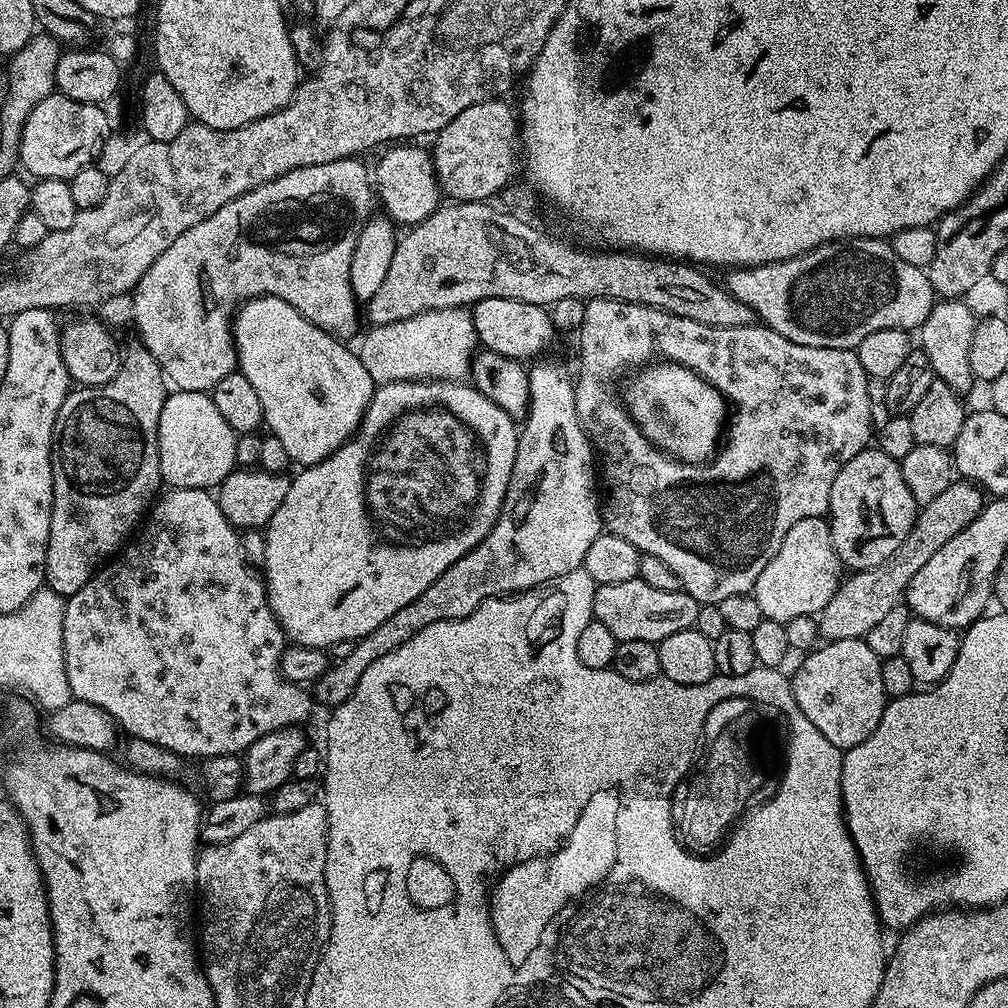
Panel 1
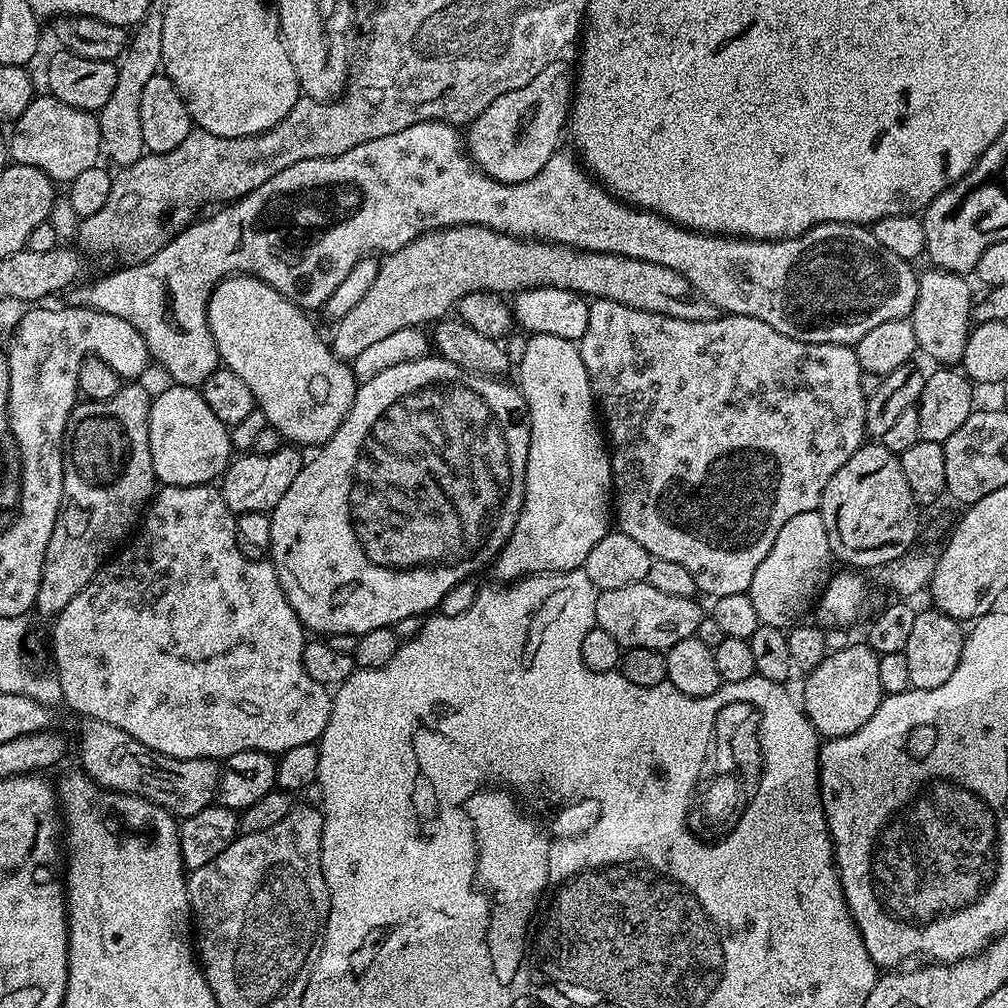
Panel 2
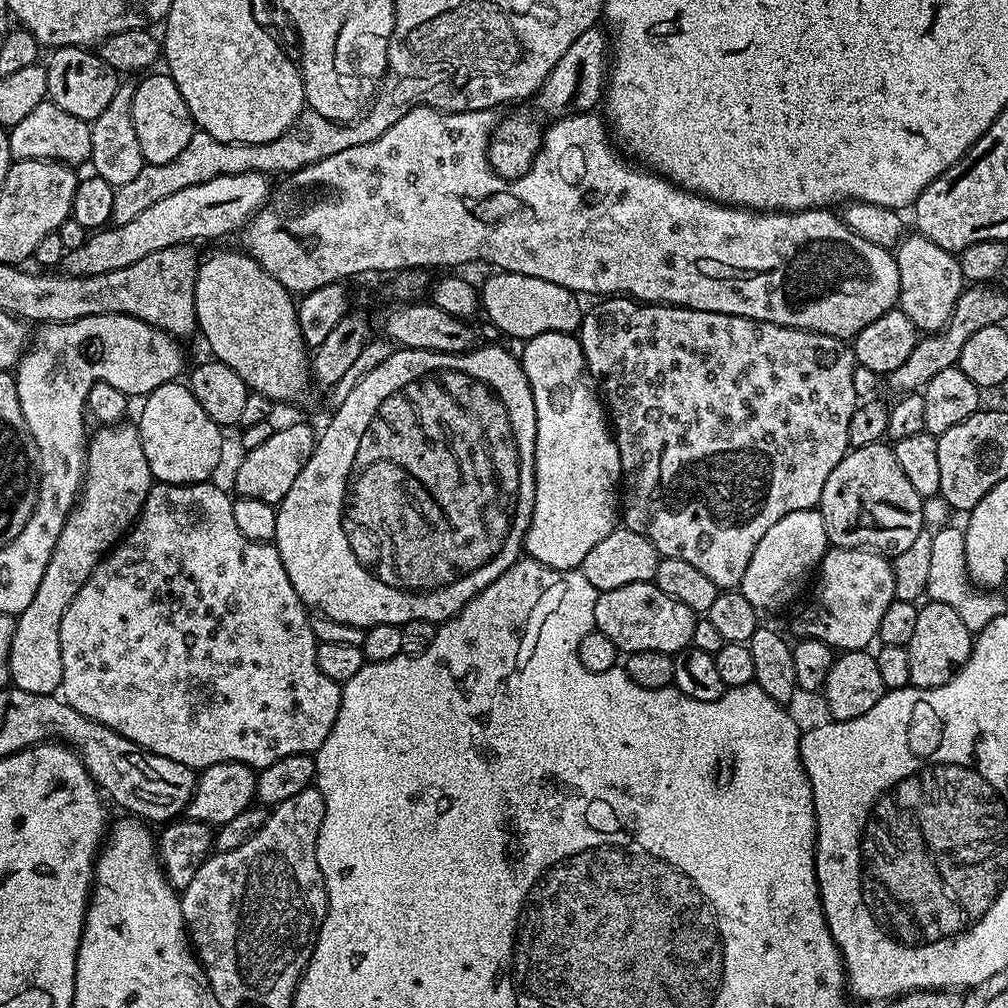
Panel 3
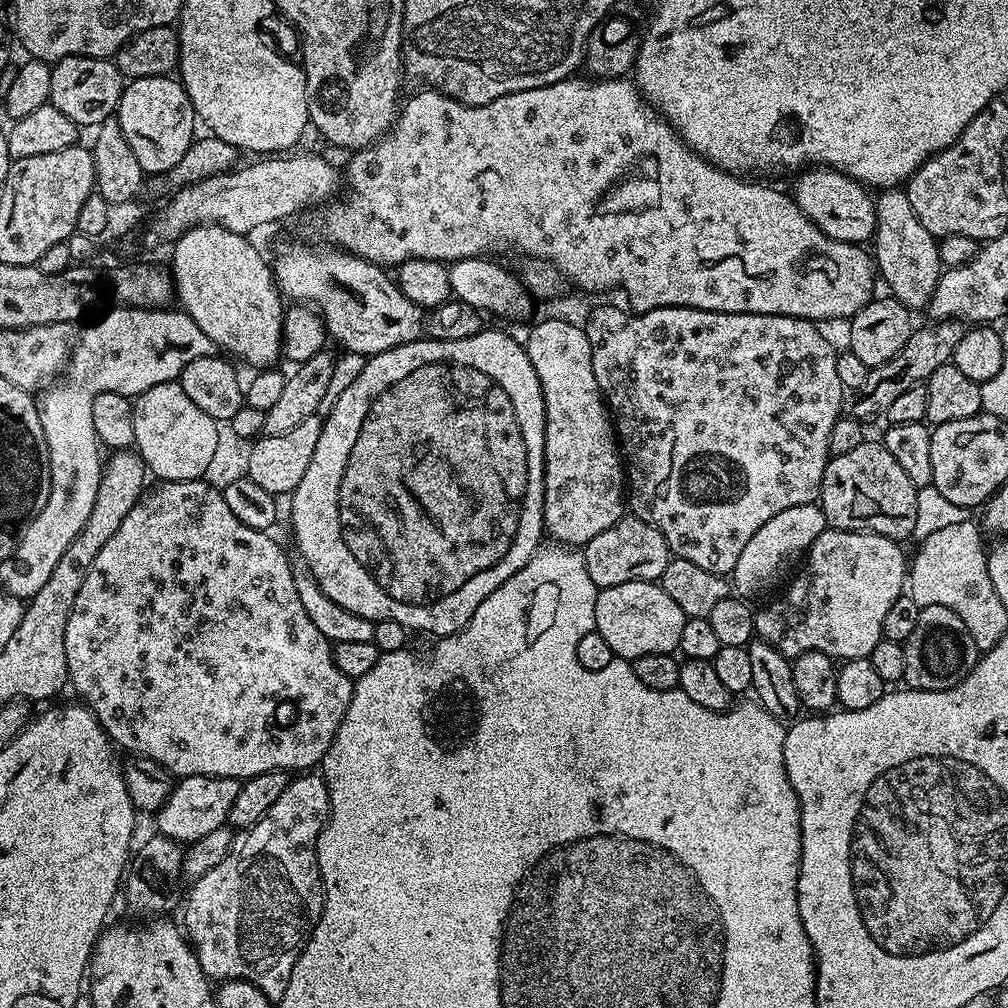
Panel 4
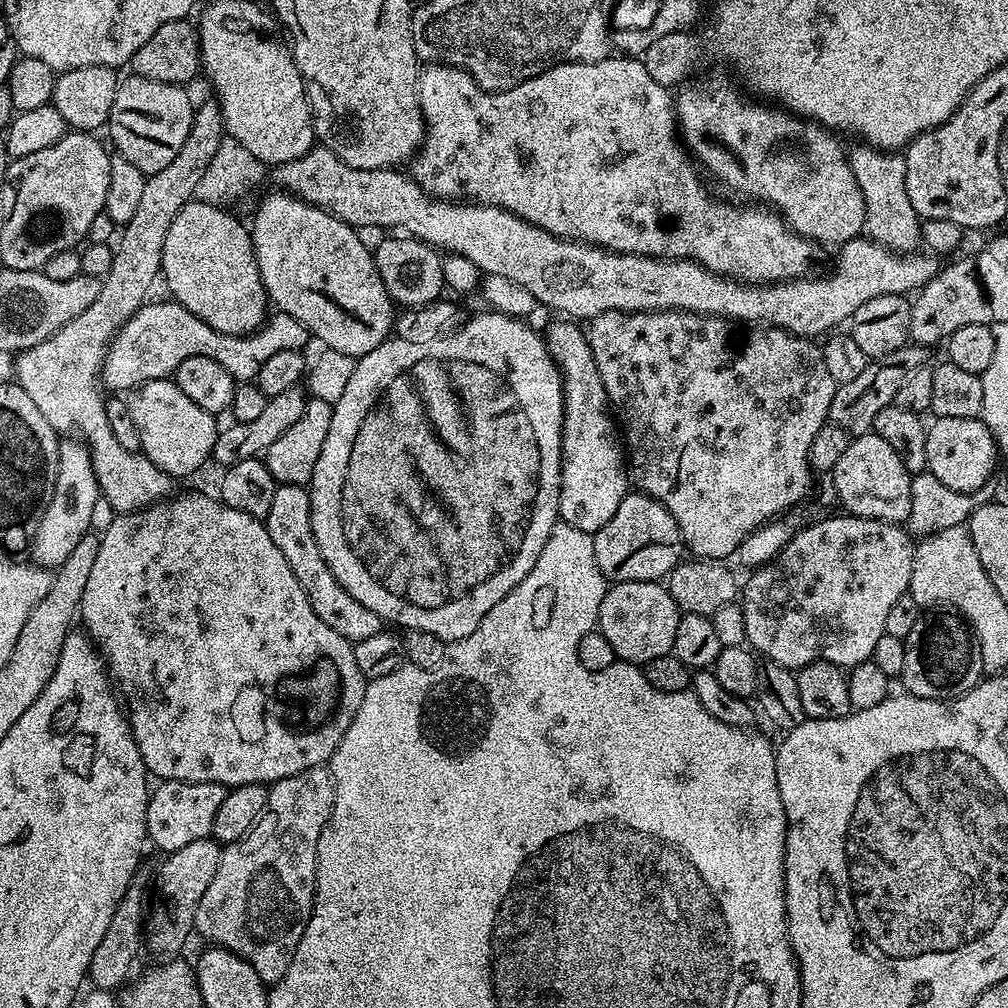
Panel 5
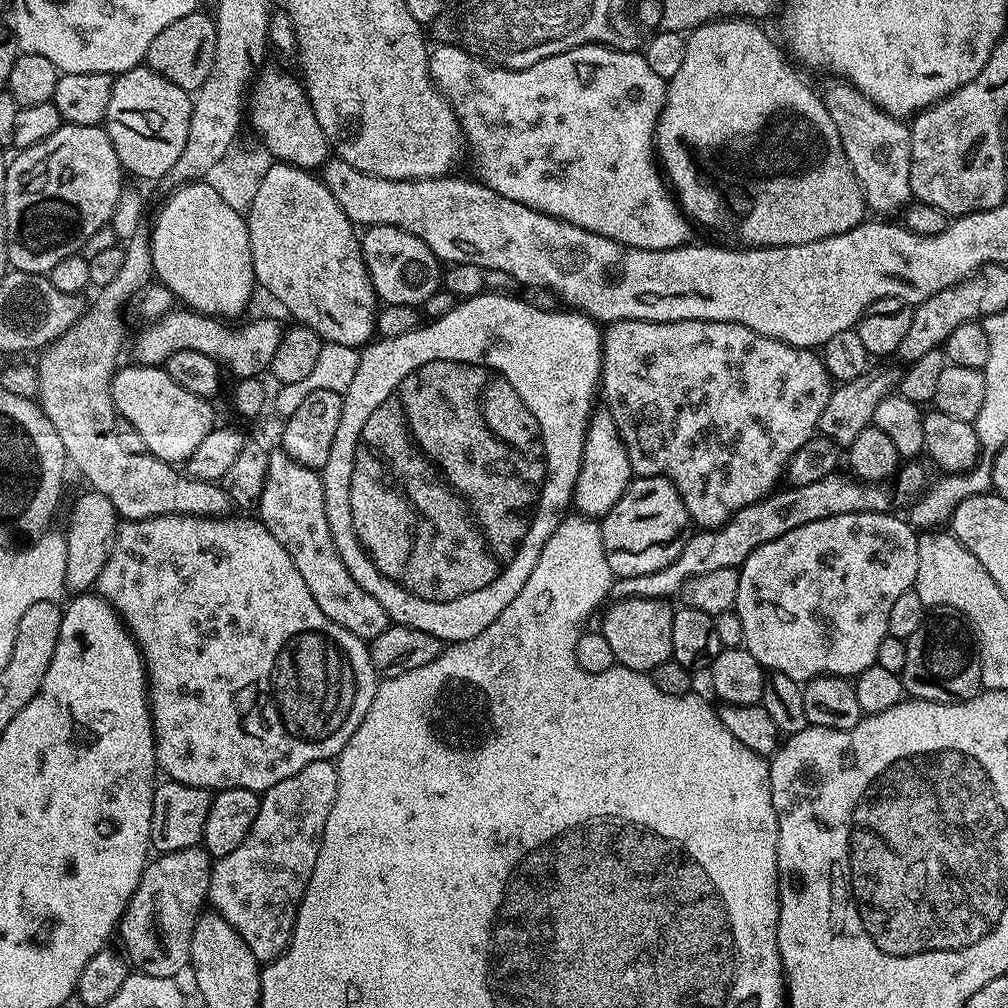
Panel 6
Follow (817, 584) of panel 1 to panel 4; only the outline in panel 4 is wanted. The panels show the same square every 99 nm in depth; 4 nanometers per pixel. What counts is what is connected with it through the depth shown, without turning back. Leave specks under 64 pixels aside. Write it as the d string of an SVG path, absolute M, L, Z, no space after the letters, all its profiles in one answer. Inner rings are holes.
M819 503L790 506L790 510L774 514L774 518L770 518L770 522L766 522L766 526L762 526L762 530L758 530L750 542L746 542L742 555L738 557L738 566L734 566L730 574L730 584L735 595L751 598L770 591L784 575L787 577L793 571L792 563L807 553L814 538L818 538L818 534L822 534L827 527L828 519L824 517Z

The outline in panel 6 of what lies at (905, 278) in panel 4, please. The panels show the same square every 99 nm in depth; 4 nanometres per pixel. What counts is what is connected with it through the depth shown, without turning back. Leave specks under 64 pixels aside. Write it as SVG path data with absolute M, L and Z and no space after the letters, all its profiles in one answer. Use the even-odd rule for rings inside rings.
M836 82L825 92L822 99L830 118L834 118L834 126L838 130L838 138L842 138L842 150L846 150L846 158L854 170L854 178L860 183L864 195L865 205L876 212L881 212L881 217L888 218L891 212L899 213L908 207L913 199L910 190L910 154L912 153L912 129L903 119L891 116L889 112L882 112L880 107L860 93L847 82Z

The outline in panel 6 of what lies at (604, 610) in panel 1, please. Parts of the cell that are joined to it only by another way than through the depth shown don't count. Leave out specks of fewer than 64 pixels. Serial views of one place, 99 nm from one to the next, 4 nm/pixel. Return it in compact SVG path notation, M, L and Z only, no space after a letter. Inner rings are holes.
M626 598L609 605L611 607L598 628L614 649L614 658L619 667L650 674L662 666L662 662L672 659L670 633L674 626L674 608L670 605L668 600L654 598Z

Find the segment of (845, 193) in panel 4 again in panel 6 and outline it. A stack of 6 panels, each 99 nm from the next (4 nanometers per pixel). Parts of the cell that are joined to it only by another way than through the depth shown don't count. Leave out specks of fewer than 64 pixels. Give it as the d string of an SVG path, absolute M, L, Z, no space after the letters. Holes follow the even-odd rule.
M725 18L711 20L709 24L693 28L687 33L682 44L680 65L678 70L672 73L671 80L667 81L666 98L656 123L654 147L663 175L679 203L681 212L693 225L701 224L706 231L717 232L718 235L728 239L725 241L735 242L740 246L754 248L798 246L806 242L818 242L834 234L846 234L846 230L865 223L866 205L860 183L854 178L854 170L846 158L846 150L842 150L842 138L838 138L834 118L830 118L823 99L817 93L815 96L811 86L791 68L793 65L786 59L781 45L777 41L776 45L760 28L763 27L757 26L747 18Z

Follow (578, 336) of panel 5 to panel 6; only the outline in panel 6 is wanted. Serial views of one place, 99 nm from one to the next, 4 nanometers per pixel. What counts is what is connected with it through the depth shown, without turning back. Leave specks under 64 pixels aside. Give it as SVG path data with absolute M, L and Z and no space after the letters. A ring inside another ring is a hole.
M600 406L592 413L588 421L588 433L582 454L582 466L579 470L578 482L572 495L575 511L582 516L602 518L627 490L634 479L630 466L630 458L626 454L626 446L620 437L618 426L607 406Z

